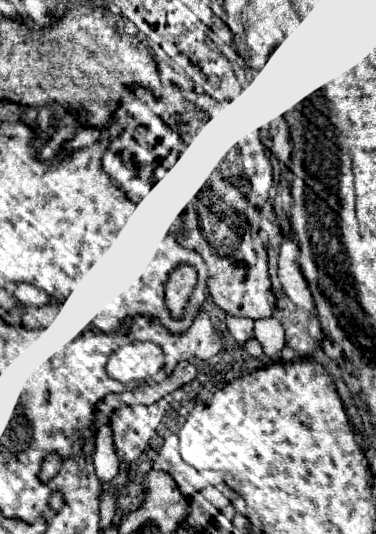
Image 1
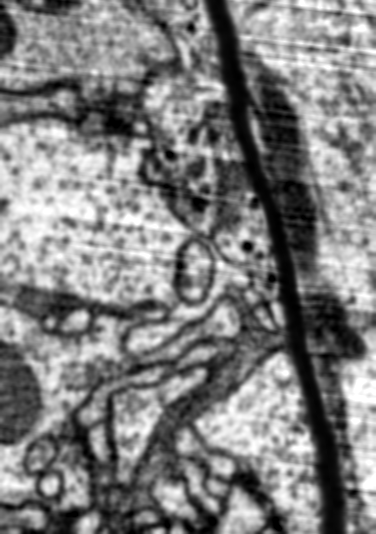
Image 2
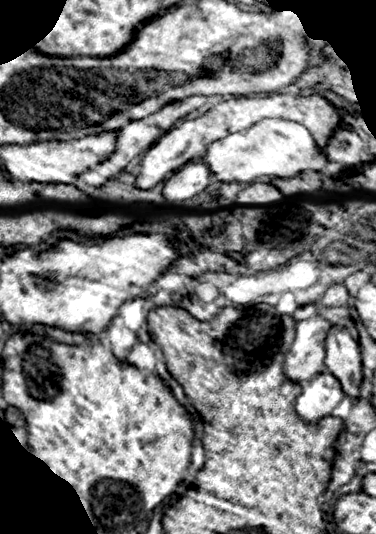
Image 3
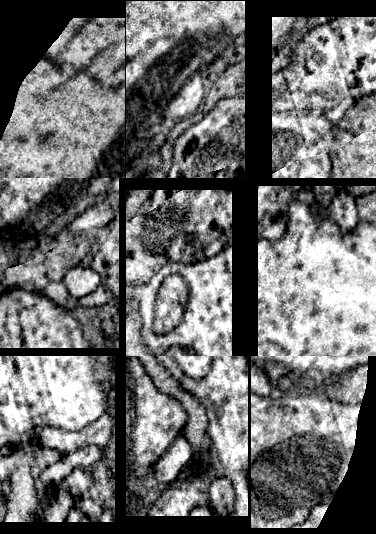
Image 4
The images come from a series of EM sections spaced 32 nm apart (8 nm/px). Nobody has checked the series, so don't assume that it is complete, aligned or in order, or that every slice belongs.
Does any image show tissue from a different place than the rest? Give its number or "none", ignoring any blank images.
3

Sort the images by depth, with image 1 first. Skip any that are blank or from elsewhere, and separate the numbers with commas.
1, 4, 2

